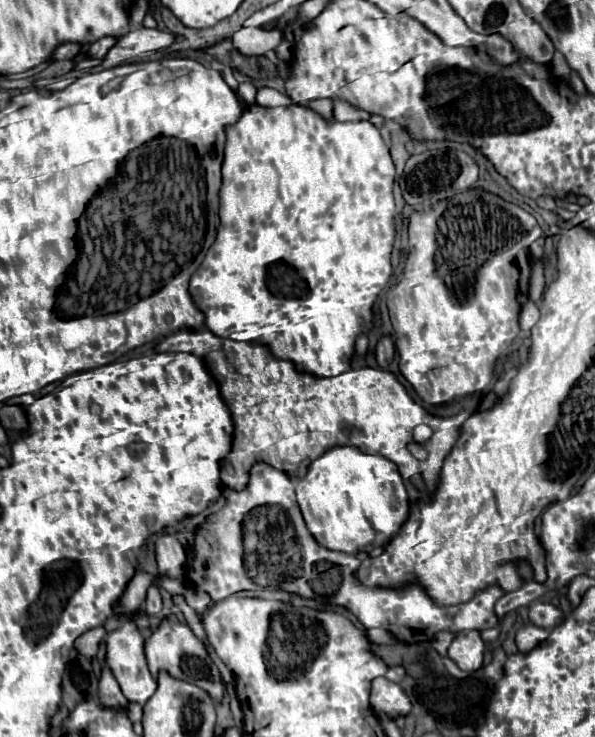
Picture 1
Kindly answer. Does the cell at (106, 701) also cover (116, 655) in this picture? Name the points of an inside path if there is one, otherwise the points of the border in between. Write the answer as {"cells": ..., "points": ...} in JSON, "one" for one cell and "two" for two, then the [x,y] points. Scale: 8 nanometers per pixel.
{"cells":"two","points":[[106,664],[111,668],[121,688],[121,693],[130,702]]}

